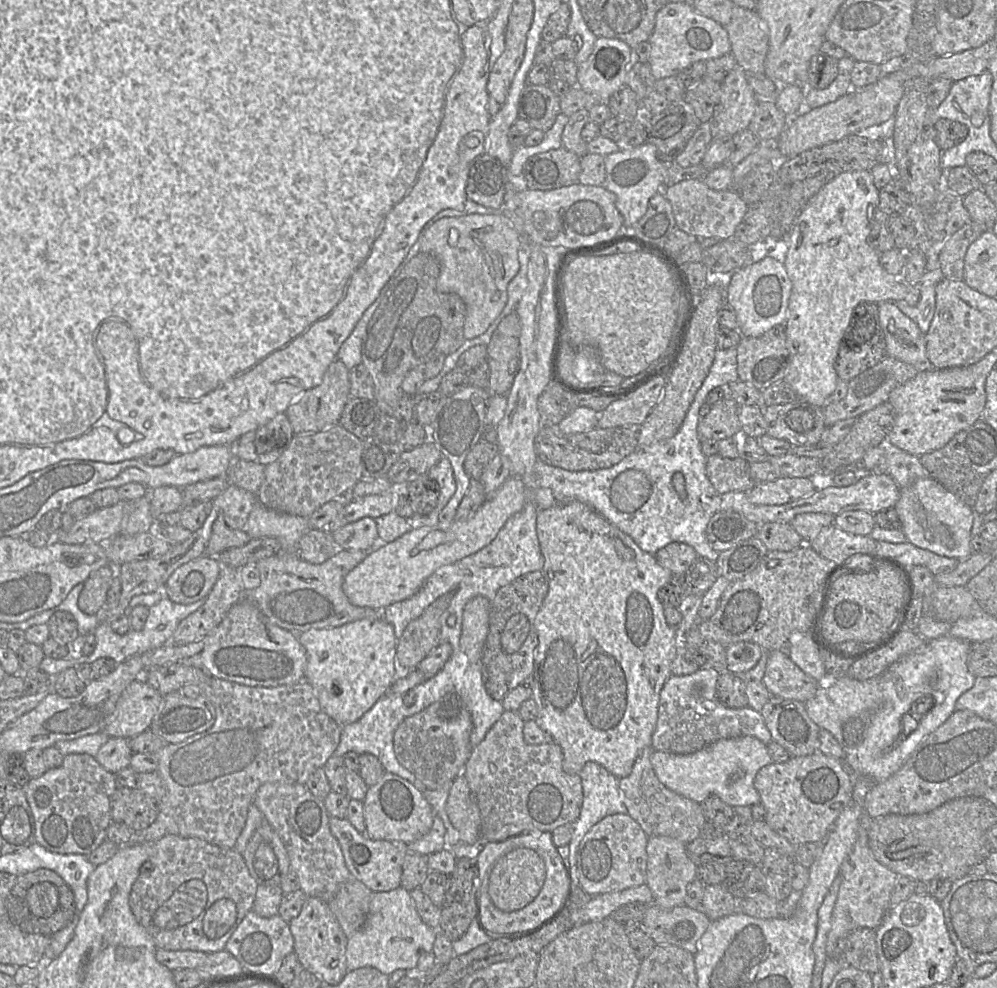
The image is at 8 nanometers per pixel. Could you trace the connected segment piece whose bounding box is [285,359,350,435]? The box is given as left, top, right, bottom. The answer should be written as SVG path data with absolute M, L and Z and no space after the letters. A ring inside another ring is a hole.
M335 359L326 370L322 382L300 395L286 410L294 435L316 433L339 424L343 409L350 398L349 369Z

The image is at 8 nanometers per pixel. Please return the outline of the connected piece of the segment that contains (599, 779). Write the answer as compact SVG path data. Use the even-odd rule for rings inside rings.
M588 761L579 773L583 788L583 804L578 819L573 823L574 830L569 843L570 875L576 886L579 886L576 857L578 847L585 834L599 821L612 814L627 814L624 794L619 786L619 778L610 773L605 767L594 761Z

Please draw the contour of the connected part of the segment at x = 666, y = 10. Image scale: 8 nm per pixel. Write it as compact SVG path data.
M681 2L669 3L657 12L649 44L648 64L656 80L676 76L693 63L706 62L731 52L724 27Z

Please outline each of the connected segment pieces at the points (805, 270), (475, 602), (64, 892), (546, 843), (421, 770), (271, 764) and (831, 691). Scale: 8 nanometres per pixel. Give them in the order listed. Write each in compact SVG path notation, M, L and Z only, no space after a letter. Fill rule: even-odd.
M855 170L838 174L812 197L798 214L788 234L785 268L792 283L785 321L785 333L789 349L788 365L782 380L788 383L800 400L824 407L835 390L838 376L835 361L840 342L849 325L852 312L859 302L881 303L904 300L910 306L917 305L920 292L917 286L908 285L883 269L880 253L868 243L874 223L879 220L879 190L870 171Z
M484 596L470 599L463 610L461 650L473 664L480 664L489 633L491 601Z
M38 869L18 876L5 905L11 922L29 934L52 936L65 928L75 914L75 898L68 884L54 871Z
M529 832L511 837L501 842L482 843L482 849L477 858L478 867L478 916L482 929L491 939L516 939L534 933L540 926L554 917L560 910L568 893L569 880L567 869L553 843L552 832ZM517 848L529 848L537 852L544 861L546 878L537 897L524 908L514 912L504 912L492 902L489 892L489 877L493 866L507 853Z
M450 692L418 714L404 719L394 734L394 751L399 763L428 789L452 786L472 754L471 713L461 696Z
M210 678L208 682L205 682L199 687L201 694L204 695L215 708L215 722L208 730L193 735L180 743L166 744L162 749L156 752L158 767L155 771L158 772L163 781L165 795L158 804L158 816L154 822L161 822L161 825L167 830L167 834L199 838L219 847L234 848L237 838L245 826L249 806L253 804L253 800L260 786L265 783L305 784L308 777L316 769L323 768L328 759L333 756L340 743L341 726L323 711L313 687L306 681L294 685L256 687L219 678Z
M944 635L926 641L925 644L915 653L902 657L877 677L860 681L843 674L836 679L831 679L829 682L821 683L815 696L805 702L807 714L811 720L820 727L820 729L829 731L838 741L844 753L843 762L845 767L854 777L866 776L871 778L875 783L882 782L897 772L920 742L937 730L938 727L940 727L953 714L957 699L964 692L973 687L976 677L969 672L967 666L967 660L972 650L972 645L972 643L966 640L955 638L951 635Z

